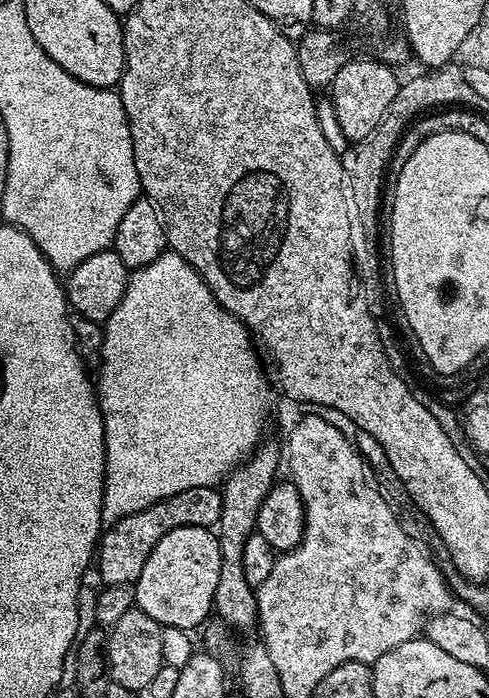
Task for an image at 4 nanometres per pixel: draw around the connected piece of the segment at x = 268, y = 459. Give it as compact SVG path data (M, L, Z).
M267 440L259 445L258 450L253 452L245 463L226 477L220 493L222 514L214 529L220 551L218 590L214 590L214 612L229 629L255 629L258 624L256 589L250 582L246 582L246 574L242 571L242 550L246 548L246 538L250 538L256 531L258 506L262 506L262 498L266 498L273 484L277 483L276 471L279 468L281 471L282 468L281 445L279 448L274 441Z

